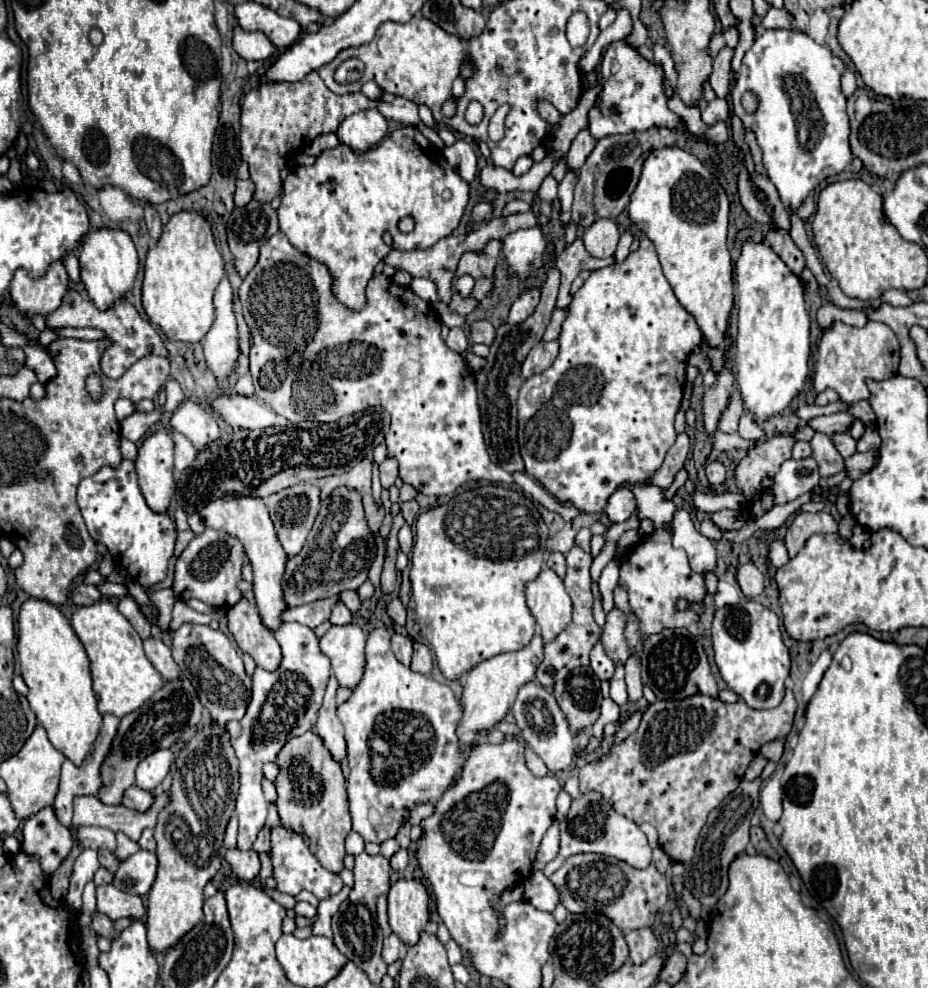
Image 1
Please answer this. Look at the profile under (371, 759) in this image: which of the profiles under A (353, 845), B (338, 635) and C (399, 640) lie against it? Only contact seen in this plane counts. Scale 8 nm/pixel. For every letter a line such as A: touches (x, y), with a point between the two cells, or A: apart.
A: touches (359, 834)
B: touches (365, 660)
C: touches (394, 653)

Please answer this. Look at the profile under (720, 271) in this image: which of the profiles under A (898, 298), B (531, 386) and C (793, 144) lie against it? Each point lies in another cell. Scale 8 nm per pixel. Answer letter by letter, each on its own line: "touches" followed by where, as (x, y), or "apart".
A: apart
B: touches (672, 288)
C: apart

